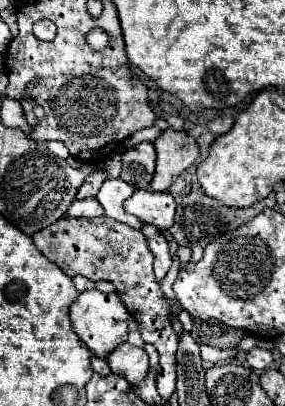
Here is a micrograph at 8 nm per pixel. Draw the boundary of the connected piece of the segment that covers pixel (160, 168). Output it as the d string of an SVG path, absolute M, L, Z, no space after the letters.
M173 128L163 130L153 144L157 150L157 168L149 190L167 192L177 176L195 162L199 156L199 144L185 130Z

